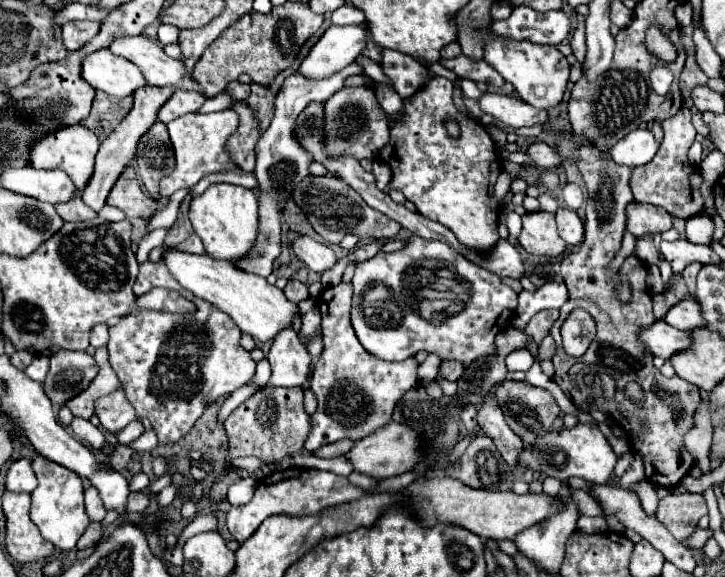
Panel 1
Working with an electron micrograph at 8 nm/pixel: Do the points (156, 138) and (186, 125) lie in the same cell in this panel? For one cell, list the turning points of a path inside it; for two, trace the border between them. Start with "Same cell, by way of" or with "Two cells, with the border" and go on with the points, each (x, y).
Two cells, with the border (160, 194), (161, 180), (169, 177), (169, 174), (173, 173), (175, 167), (175, 153), (172, 151), (172, 142), (167, 125)

